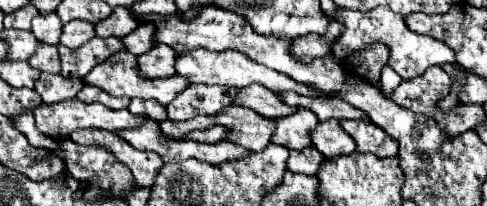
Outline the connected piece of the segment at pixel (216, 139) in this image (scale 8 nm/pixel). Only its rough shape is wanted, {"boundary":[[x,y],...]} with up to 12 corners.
{"boundary":[[214,125],[184,135],[186,141],[220,143],[228,135],[226,127]]}

